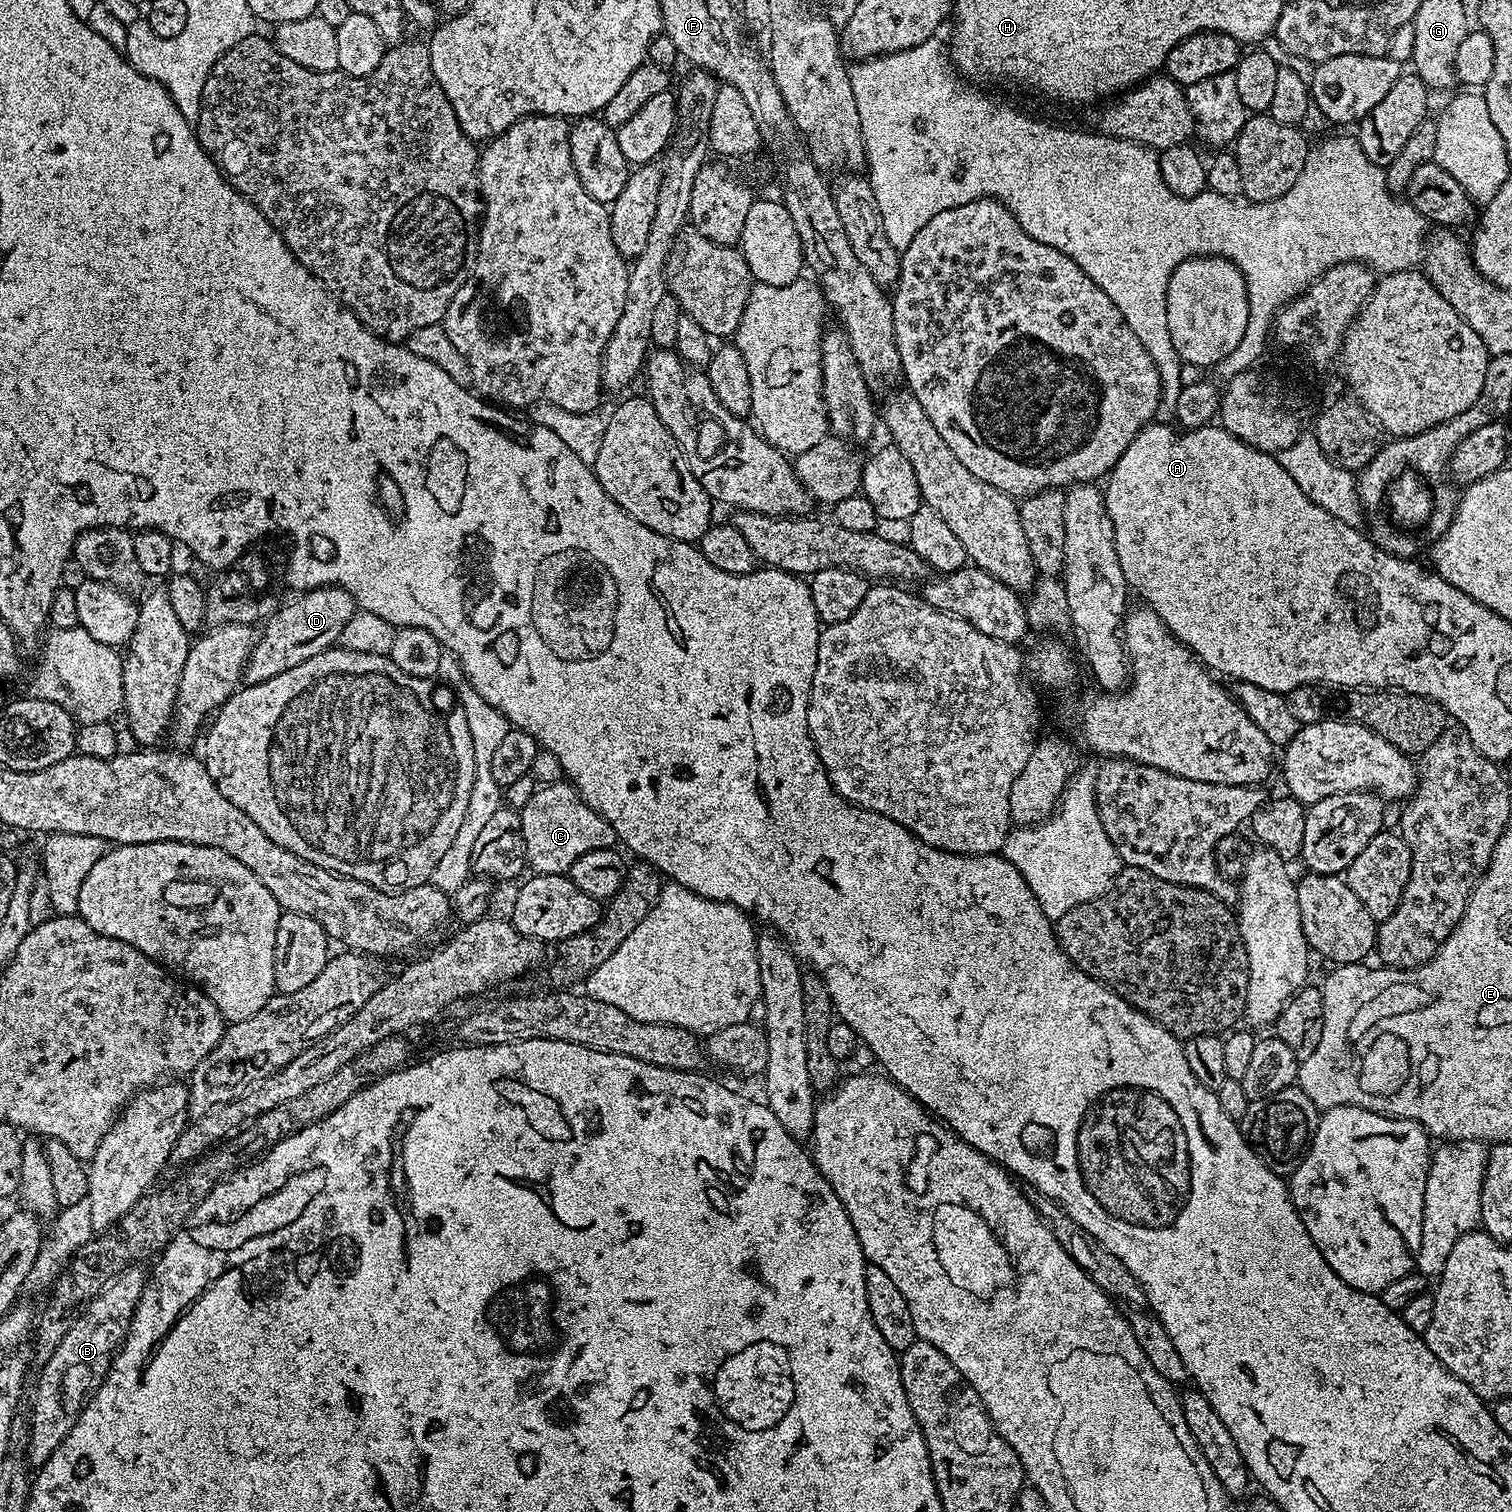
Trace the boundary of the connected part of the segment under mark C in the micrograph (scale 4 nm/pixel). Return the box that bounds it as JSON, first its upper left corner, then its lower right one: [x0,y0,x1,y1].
[519,782,617,876]

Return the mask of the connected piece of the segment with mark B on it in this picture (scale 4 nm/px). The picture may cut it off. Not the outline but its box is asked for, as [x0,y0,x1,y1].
[27,1266,146,1465]

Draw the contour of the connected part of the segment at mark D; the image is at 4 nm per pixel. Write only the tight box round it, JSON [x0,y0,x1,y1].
[242,588,358,685]

